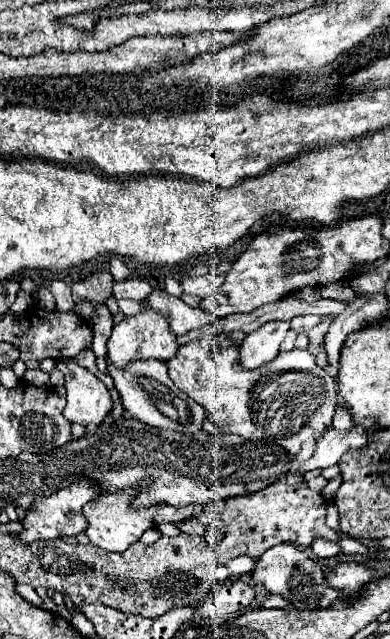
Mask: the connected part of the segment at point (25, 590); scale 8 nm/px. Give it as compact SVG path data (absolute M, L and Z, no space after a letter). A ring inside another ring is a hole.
M18 584L16 585L16 591L23 599L25 599L27 602L30 602L30 604L40 606L40 596L34 592L34 588L30 588L30 585Z

